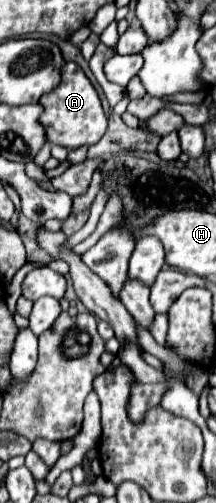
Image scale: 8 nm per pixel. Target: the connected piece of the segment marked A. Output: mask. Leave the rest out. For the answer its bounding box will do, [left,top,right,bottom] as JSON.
[39,61,107,149]

